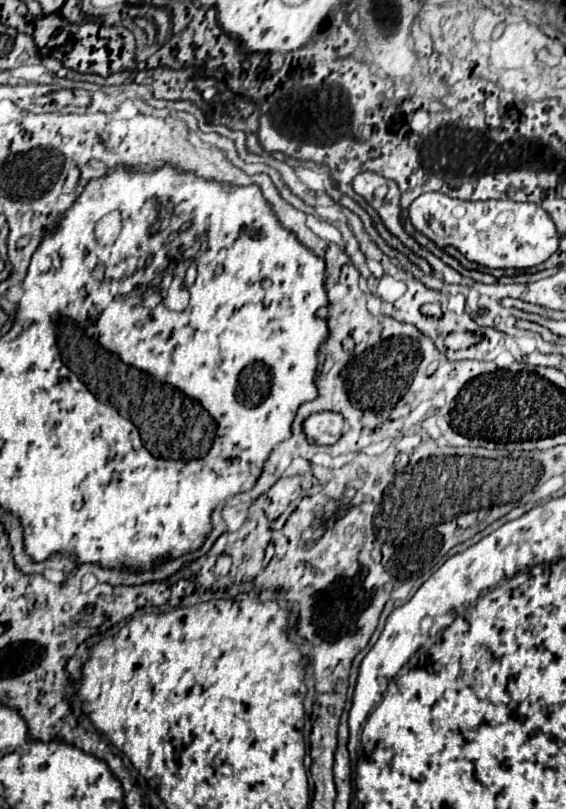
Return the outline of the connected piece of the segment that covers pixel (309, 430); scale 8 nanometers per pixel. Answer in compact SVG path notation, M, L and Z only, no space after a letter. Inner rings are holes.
M323 411L323 413L313 413L303 423L303 429L307 433L307 441L315 445L333 445L341 439L343 425L345 425L345 419L341 413Z

